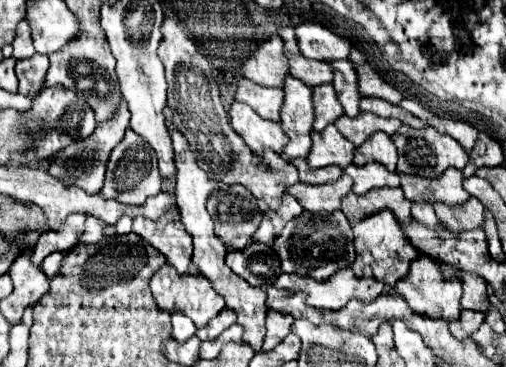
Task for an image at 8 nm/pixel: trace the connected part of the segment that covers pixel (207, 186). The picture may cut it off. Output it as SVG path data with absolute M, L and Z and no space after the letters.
M165 105L165 121L167 121L167 129L173 137L173 149L175 149L175 165L177 165L177 187L175 187L175 201L179 205L179 213L181 213L181 221L187 229L187 233L193 237L193 265L201 271L201 275L205 275L213 289L225 299L227 307L237 311L237 323L245 327L243 339L245 343L249 343L255 351L261 349L263 337L265 337L265 291L261 291L259 287L251 287L249 283L245 283L241 277L237 277L227 265L225 265L225 245L215 237L213 233L213 221L211 215L205 209L205 201L209 199L209 195L219 187L219 183L215 179L211 179L201 165L197 165L197 157L195 153L189 149L189 141L185 141L183 133L179 129L175 129L173 125L173 111L169 109L169 105Z

